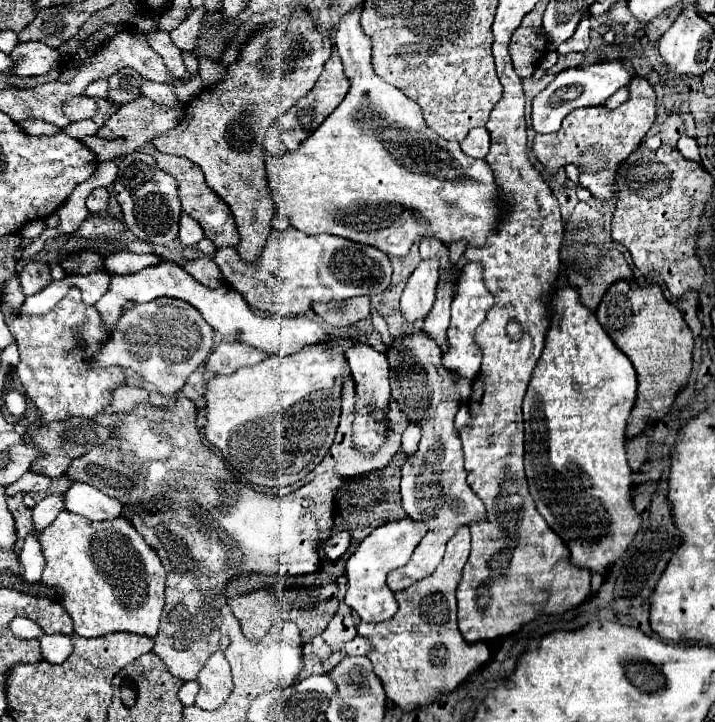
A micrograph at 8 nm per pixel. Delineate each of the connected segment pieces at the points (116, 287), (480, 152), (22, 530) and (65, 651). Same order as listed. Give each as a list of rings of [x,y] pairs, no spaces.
[[[175,265],[145,267],[143,271],[137,271],[133,275],[113,275],[111,273],[111,287],[97,301],[97,309],[103,315],[105,327],[113,329],[117,325],[121,307],[127,301],[147,303],[157,297],[175,297],[175,299],[183,299],[183,301],[191,303],[195,309],[199,309],[203,319],[207,319],[207,323],[215,331],[219,331],[223,337],[229,337],[239,343],[247,343],[265,353],[291,355],[305,345],[329,341],[329,335],[325,333],[325,329],[319,323],[309,321],[307,317],[261,317],[261,315],[255,315],[249,309],[249,305],[245,303],[245,299],[235,289],[231,289],[227,285],[223,285],[219,289],[209,289],[209,287],[201,285],[199,281],[191,279],[191,275],[187,275],[187,271],[183,271],[181,267],[175,267]]]
[[[485,127],[471,129],[469,135],[461,141],[461,149],[477,159],[483,159],[489,151],[489,131]]]
[[[15,493],[15,495],[11,495],[11,497],[5,497],[5,499],[7,499],[7,507],[9,507],[11,515],[15,517],[15,529],[17,529],[15,553],[17,553],[17,555],[19,555],[21,547],[23,547],[23,537],[25,537],[27,533],[35,533],[33,521],[31,521],[31,509],[25,507],[23,495],[25,495],[25,493]]]
[[[43,635],[41,637],[41,653],[49,663],[63,663],[73,651],[71,637],[67,635]]]

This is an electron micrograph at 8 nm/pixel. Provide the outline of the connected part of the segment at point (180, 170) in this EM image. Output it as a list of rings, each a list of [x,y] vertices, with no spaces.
[[[151,143],[141,148],[139,152],[152,155],[163,171],[167,171],[167,173],[171,173],[175,177],[175,181],[179,183],[179,199],[181,199],[183,211],[189,213],[193,219],[197,219],[201,223],[201,227],[205,231],[205,237],[211,239],[217,249],[225,247],[225,245],[233,247],[233,245],[239,243],[239,233],[237,233],[231,209],[227,207],[227,203],[221,197],[217,197],[209,189],[207,181],[203,179],[203,173],[199,171],[199,167],[195,167],[195,163],[191,163],[191,161],[183,157],[161,153]]]

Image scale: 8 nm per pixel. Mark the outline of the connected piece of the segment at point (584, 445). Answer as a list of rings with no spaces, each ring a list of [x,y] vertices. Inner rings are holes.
[[[571,285],[559,291],[553,287],[551,327],[523,401],[525,475],[537,511],[571,551],[571,563],[599,575],[605,575],[627,551],[641,525],[641,515],[633,507],[631,467],[625,453],[625,429],[635,399],[637,373],[631,361],[607,337],[597,317],[579,303],[577,291]]]

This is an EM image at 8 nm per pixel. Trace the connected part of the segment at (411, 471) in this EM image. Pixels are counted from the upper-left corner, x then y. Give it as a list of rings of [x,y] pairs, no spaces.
[[[415,333],[409,337],[397,337],[393,347],[387,351],[387,361],[391,367],[391,391],[393,399],[405,417],[421,429],[419,449],[413,457],[409,457],[401,471],[401,501],[403,509],[413,519],[423,519],[427,523],[427,535],[415,547],[411,561],[391,571],[387,577],[387,585],[391,591],[403,591],[425,579],[435,571],[441,563],[447,541],[459,531],[463,525],[471,525],[485,519],[483,501],[471,491],[467,485],[465,469],[463,469],[463,451],[459,435],[453,429],[453,417],[459,411],[459,405],[471,397],[471,381],[459,377],[451,379],[449,371],[441,365],[439,347],[423,333]]]

